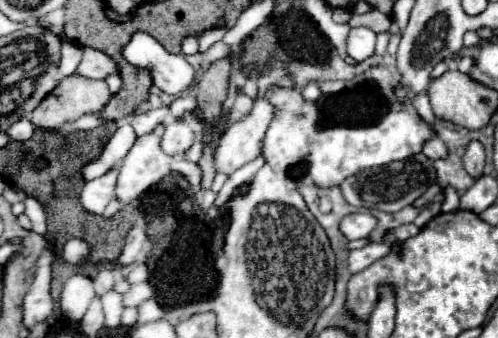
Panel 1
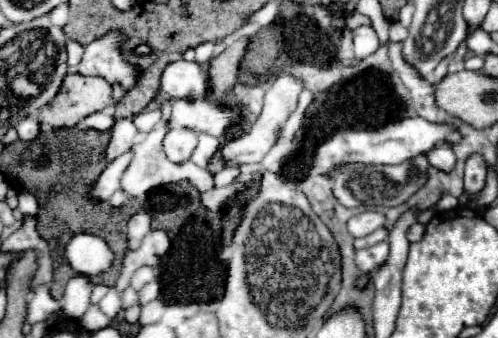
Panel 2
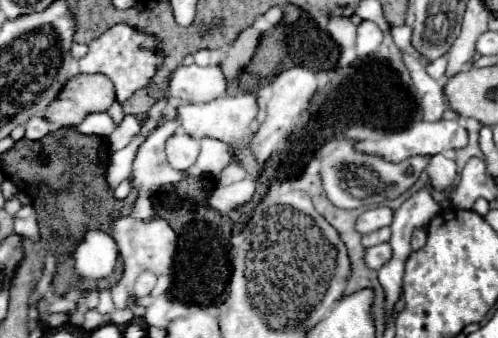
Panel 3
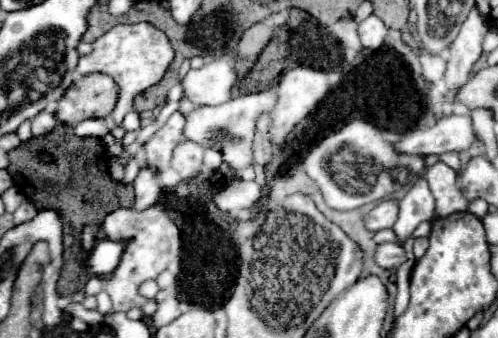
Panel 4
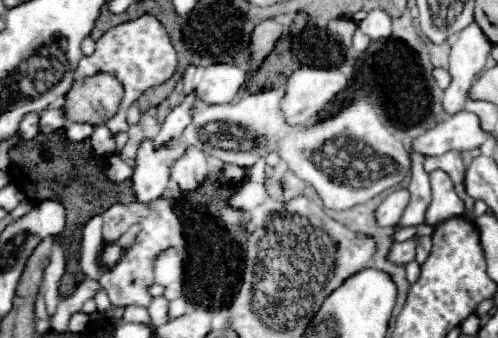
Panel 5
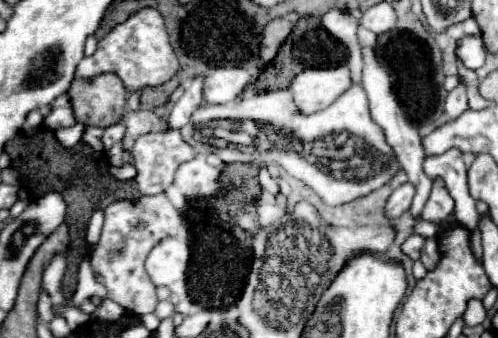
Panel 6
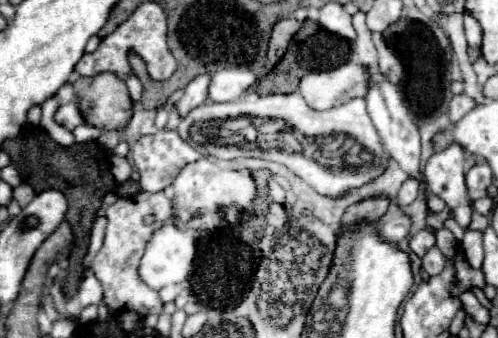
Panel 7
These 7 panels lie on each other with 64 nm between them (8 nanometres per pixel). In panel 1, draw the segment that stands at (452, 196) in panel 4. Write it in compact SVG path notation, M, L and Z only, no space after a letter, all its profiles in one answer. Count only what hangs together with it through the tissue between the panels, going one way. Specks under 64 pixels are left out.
M434 136L432 140L428 140L422 152L424 152L430 160L446 160L446 158L448 158L448 148L446 148L446 144L444 144L438 136Z

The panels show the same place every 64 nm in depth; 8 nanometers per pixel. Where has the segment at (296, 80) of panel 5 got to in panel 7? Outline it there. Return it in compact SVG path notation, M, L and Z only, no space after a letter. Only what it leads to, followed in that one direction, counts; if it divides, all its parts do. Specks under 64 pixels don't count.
M348 62L326 72L312 72L300 80L298 92L316 110L328 110L352 98L366 98L368 68L358 62Z

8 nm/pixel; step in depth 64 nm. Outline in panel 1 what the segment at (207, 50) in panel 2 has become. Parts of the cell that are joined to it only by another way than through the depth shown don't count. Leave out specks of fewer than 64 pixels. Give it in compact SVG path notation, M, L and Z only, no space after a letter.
M212 28L212 30L204 32L204 34L198 38L198 52L204 54L210 46L214 46L218 40L222 40L224 34L226 34L224 28Z

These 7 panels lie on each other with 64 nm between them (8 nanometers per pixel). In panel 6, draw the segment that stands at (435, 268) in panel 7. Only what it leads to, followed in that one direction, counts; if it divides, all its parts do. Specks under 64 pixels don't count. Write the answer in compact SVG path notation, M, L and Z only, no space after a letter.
M436 238L426 240L426 244L422 248L420 262L426 266L426 270L434 270L436 264L440 262L440 250L438 250L438 240Z

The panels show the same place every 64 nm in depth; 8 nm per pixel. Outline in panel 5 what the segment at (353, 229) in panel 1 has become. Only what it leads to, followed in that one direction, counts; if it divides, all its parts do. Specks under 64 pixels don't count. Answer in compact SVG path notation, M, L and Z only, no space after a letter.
M398 188L392 194L386 196L386 200L376 210L376 220L380 226L394 226L400 216L404 214L404 208L408 206L408 188Z

